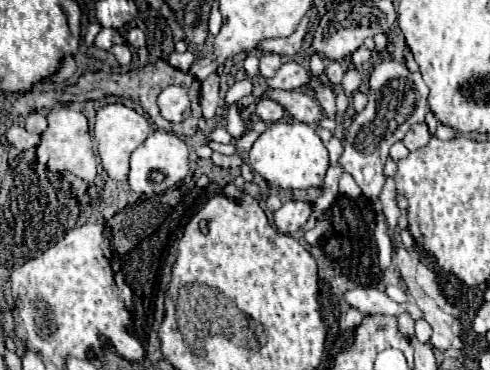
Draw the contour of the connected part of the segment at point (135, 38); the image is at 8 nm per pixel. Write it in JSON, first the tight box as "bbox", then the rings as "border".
{"bbox":[126,27,146,47],"border":[[[132,27],[126,33],[126,43],[132,45],[132,47],[144,47],[146,45],[146,35],[138,27]]]}

